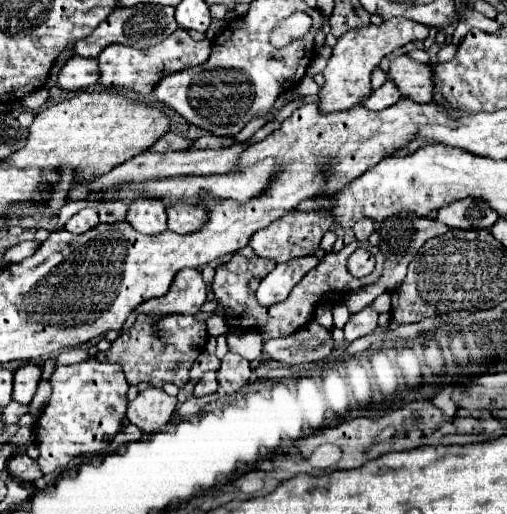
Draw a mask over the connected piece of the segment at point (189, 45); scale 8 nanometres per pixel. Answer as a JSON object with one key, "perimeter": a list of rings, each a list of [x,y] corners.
{"perimeter":[[[176,29],[168,39],[148,49],[134,49],[134,47],[124,47],[120,43],[112,43],[104,47],[104,51],[100,51],[98,55],[100,85],[106,89],[130,91],[142,99],[142,97],[148,97],[154,85],[160,83],[160,79],[164,79],[166,75],[202,65],[210,57],[210,51],[212,51],[212,43],[208,39],[194,41],[184,29]]]}

